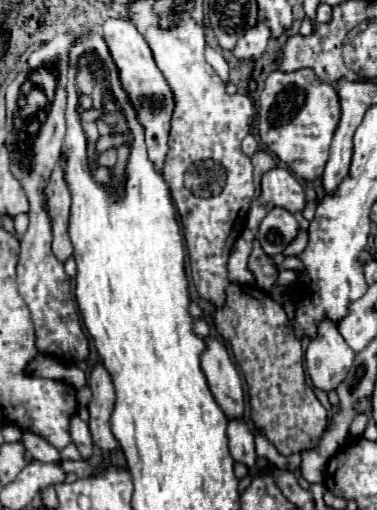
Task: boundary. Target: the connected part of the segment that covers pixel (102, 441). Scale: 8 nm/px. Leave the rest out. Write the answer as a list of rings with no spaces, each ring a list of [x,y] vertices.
[[[95,363],[89,375],[89,387],[93,393],[89,403],[89,429],[93,435],[93,443],[109,453],[117,447],[117,439],[113,437],[109,427],[109,417],[115,405],[115,389],[107,369],[101,363]]]

